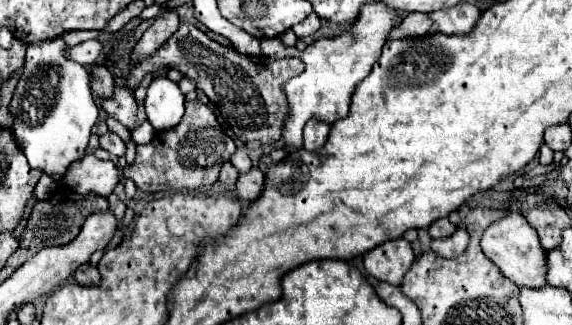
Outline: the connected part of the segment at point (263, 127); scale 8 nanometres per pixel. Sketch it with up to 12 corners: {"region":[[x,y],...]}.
{"region":[[183,22],[127,86],[175,68],[239,140],[271,146],[299,58],[245,56]]}

